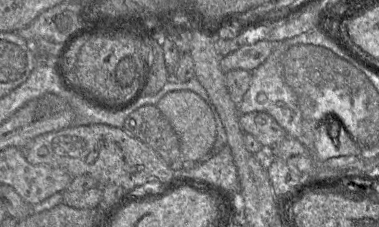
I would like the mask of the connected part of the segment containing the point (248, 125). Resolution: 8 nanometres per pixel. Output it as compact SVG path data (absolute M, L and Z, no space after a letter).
M251 112L240 115L243 132L254 136L265 150L272 149L286 136L286 131L266 112Z

